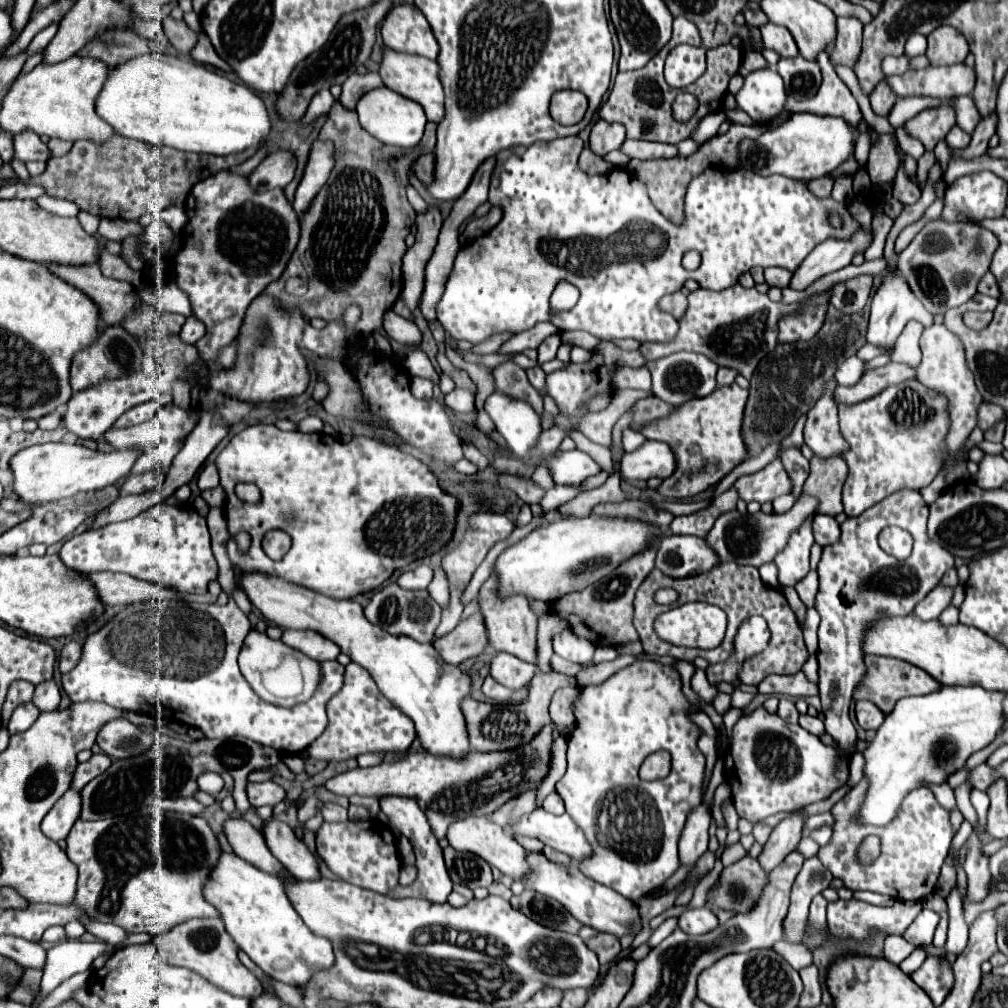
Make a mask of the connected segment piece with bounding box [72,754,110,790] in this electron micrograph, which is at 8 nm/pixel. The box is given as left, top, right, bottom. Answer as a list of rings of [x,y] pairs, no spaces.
[[[92,754],[92,758],[88,762],[76,766],[74,780],[72,780],[72,788],[82,790],[92,778],[96,778],[104,770],[108,770],[108,766],[110,766],[110,758],[106,754]]]

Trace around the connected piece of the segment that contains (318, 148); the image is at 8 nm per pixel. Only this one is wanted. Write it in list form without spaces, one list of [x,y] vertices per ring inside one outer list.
[[[316,140],[312,146],[312,152],[310,152],[306,170],[304,170],[304,178],[294,196],[296,212],[302,212],[304,208],[308,208],[308,204],[316,196],[316,192],[326,184],[332,164],[334,164],[332,144],[322,144],[320,140]]]

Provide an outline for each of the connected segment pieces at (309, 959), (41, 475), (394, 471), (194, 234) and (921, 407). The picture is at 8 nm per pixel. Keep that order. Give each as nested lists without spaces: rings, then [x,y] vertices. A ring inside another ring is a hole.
[[[222,852],[204,884],[204,898],[220,912],[226,932],[268,976],[290,986],[302,986],[310,974],[334,964],[328,938],[314,936],[302,922],[278,878],[260,872],[234,852]]]
[[[48,442],[20,450],[10,458],[10,470],[14,474],[14,494],[26,506],[56,502],[60,498],[72,498],[78,492],[102,490],[128,476],[136,462],[136,450],[114,450],[102,454],[98,450],[84,448],[80,444]]]
[[[256,424],[238,432],[230,440],[230,444],[218,454],[216,468],[220,474],[220,484],[226,490],[224,514],[230,532],[228,556],[232,566],[242,572],[260,570],[276,574],[284,580],[302,584],[318,594],[338,600],[376,590],[392,576],[394,570],[438,552],[446,542],[450,542],[460,510],[458,498],[446,494],[438,486],[438,478],[426,468],[426,464],[400,452],[396,446],[388,446],[386,442],[368,436],[354,436],[350,442],[338,442],[324,432],[284,432],[272,424]],[[238,482],[256,484],[262,494],[260,502],[242,502],[234,494],[234,486]],[[268,530],[284,530],[292,538],[292,548],[280,562],[270,560],[262,550],[262,538]],[[238,532],[250,534],[250,548],[246,552],[238,550],[234,540]]]
[[[230,170],[218,172],[216,176],[198,182],[190,190],[184,202],[184,210],[188,214],[188,222],[180,232],[180,238],[184,238],[182,250],[174,258],[176,284],[182,292],[188,294],[192,314],[206,324],[206,334],[194,344],[200,352],[200,358],[216,362],[218,350],[234,342],[248,304],[284,272],[300,238],[300,222],[282,188],[256,192],[246,176]]]
[[[906,380],[886,388],[872,400],[854,406],[842,404],[838,410],[842,436],[850,444],[850,452],[844,454],[850,468],[842,492],[846,516],[860,516],[866,508],[896,490],[920,490],[940,472],[940,456],[948,432],[948,412],[946,400],[938,392],[924,388],[918,380]]]

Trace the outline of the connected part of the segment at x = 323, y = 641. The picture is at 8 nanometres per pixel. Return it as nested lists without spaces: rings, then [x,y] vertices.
[[[284,630],[282,636],[284,644],[304,652],[306,656],[324,662],[324,660],[336,660],[336,656],[340,654],[340,648],[328,640],[326,636],[314,632],[314,630]]]

